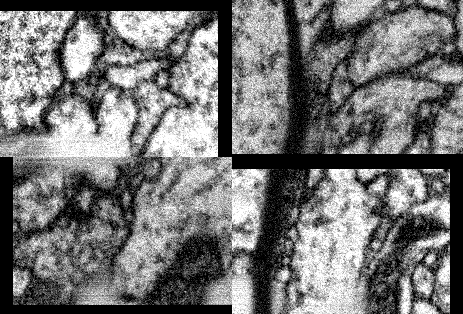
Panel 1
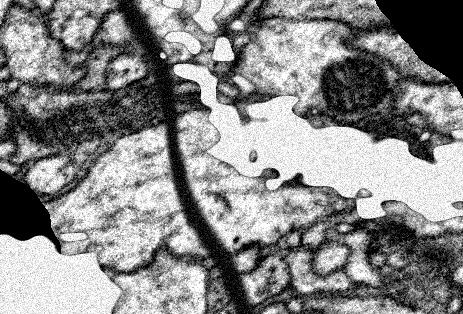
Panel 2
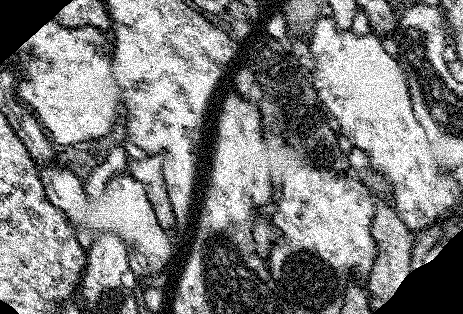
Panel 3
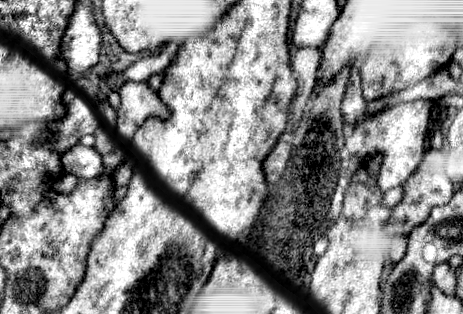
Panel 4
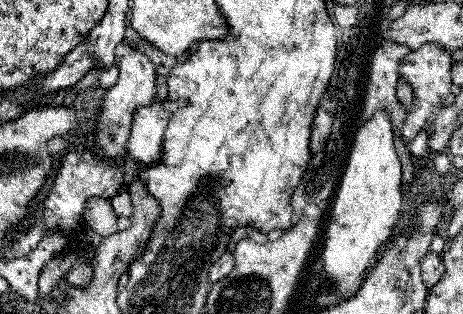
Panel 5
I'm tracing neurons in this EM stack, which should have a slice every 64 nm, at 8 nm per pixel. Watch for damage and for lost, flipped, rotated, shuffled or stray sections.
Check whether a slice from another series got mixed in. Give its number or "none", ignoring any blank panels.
none

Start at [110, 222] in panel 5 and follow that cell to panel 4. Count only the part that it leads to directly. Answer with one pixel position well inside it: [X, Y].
[80, 161]

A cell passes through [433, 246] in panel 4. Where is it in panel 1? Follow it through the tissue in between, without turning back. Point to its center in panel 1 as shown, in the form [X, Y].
[384, 292]

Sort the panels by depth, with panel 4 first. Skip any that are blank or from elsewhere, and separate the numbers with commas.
4, 1, 3, 2, 5

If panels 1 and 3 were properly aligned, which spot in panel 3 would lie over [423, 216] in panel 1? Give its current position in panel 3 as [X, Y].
[411, 25]

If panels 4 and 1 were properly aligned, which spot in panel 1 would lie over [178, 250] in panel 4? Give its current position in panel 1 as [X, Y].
[201, 258]

